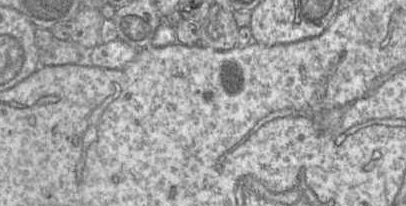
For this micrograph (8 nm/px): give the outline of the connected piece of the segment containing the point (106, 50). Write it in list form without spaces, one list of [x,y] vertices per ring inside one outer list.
[[[116,39],[109,43],[99,43],[87,54],[87,62],[101,68],[124,68],[139,54],[140,50],[130,44]]]

